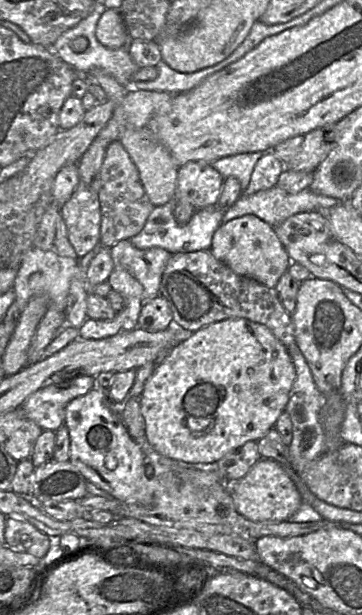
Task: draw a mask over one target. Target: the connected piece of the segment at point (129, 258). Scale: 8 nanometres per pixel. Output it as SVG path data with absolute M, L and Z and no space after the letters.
M122 239L110 249L114 268L124 269L143 286L144 301L159 295L162 275L171 253L159 247L138 249Z

